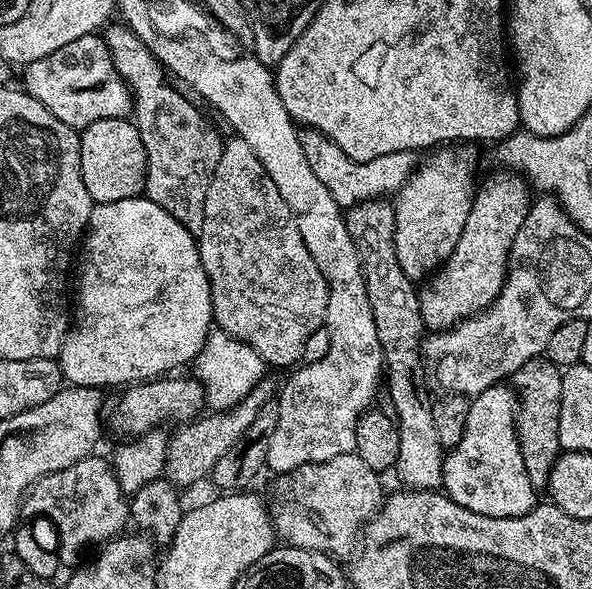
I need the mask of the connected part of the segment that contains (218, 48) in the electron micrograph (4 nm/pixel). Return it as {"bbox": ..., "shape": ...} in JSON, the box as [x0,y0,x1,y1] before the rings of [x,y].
{"bbox":[156,21,385,474],"shape":[[[218,21],[208,24],[208,36],[210,43],[196,44],[196,48],[192,48],[188,40],[184,40],[184,44],[176,44],[176,40],[164,40],[164,36],[156,36],[156,40],[160,40],[156,57],[160,59],[162,67],[181,85],[189,84],[210,107],[217,108],[221,118],[236,131],[233,133],[239,140],[246,142],[246,146],[254,150],[254,158],[262,162],[270,182],[278,186],[278,194],[282,194],[286,206],[290,206],[290,214],[296,219],[298,234],[302,234],[302,242],[306,242],[310,258],[318,262],[318,270],[322,270],[328,283],[326,327],[330,334],[330,350],[326,350],[326,358],[297,367],[291,373],[293,376],[282,384],[278,392],[278,426],[274,426],[274,434],[270,434],[268,439],[266,468],[269,473],[272,471],[272,474],[283,474],[292,472],[298,466],[326,462],[330,458],[338,458],[338,454],[355,452],[356,427],[360,416],[373,407],[372,399],[375,398],[376,391],[379,388],[381,391],[382,388],[382,377],[385,375],[384,355],[378,342],[378,326],[374,326],[374,312],[368,308],[370,296],[366,294],[364,267],[344,221],[345,209],[338,202],[334,202],[330,190],[322,186],[321,180],[314,175],[314,170],[310,170],[310,162],[304,153],[297,125],[286,106],[282,106],[282,98],[278,98],[273,69],[263,64],[255,54],[235,56],[232,52],[224,52],[228,44],[230,45],[230,34]]]}

